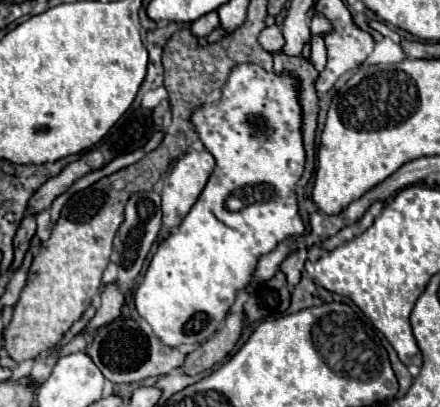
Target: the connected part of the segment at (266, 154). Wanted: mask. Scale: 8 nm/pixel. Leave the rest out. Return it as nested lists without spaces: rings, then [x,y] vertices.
[[[243,62],[231,68],[221,96],[209,104],[201,104],[191,114],[199,140],[215,156],[217,164],[177,232],[159,244],[133,298],[139,316],[147,320],[163,344],[181,346],[205,342],[221,328],[237,292],[251,282],[257,260],[287,236],[301,236],[305,232],[295,194],[295,184],[305,166],[299,86],[299,78],[293,74],[267,72],[259,64]]]

